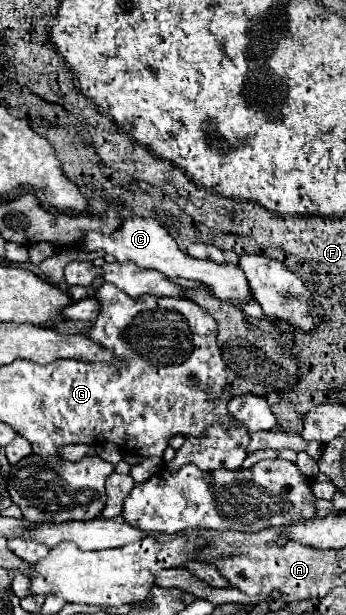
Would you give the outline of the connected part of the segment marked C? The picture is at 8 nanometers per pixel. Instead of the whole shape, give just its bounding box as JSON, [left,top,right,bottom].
[80,217,252,303]

